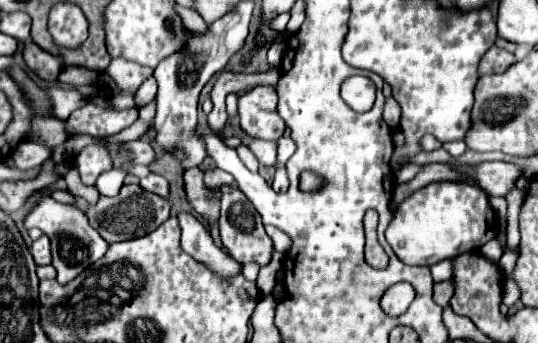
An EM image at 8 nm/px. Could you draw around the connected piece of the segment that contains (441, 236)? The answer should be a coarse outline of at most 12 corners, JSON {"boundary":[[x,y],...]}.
{"boundary":[[429,183],[385,237],[407,265],[481,249],[499,233],[485,193]]}

